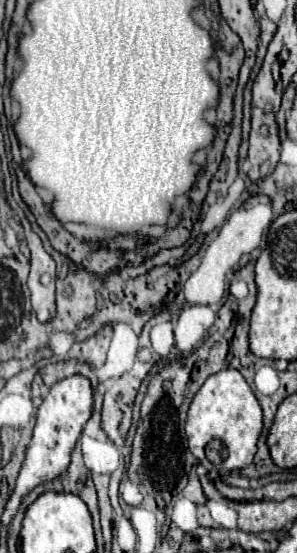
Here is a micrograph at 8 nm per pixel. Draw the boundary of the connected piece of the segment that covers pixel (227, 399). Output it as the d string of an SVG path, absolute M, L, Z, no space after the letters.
M222 369L206 379L206 383L196 393L186 421L186 437L188 449L200 463L212 469L212 463L204 457L204 447L212 439L222 439L228 447L228 459L222 463L222 469L234 471L244 469L252 463L258 451L258 439L262 435L262 407L252 393L246 379L236 369Z

